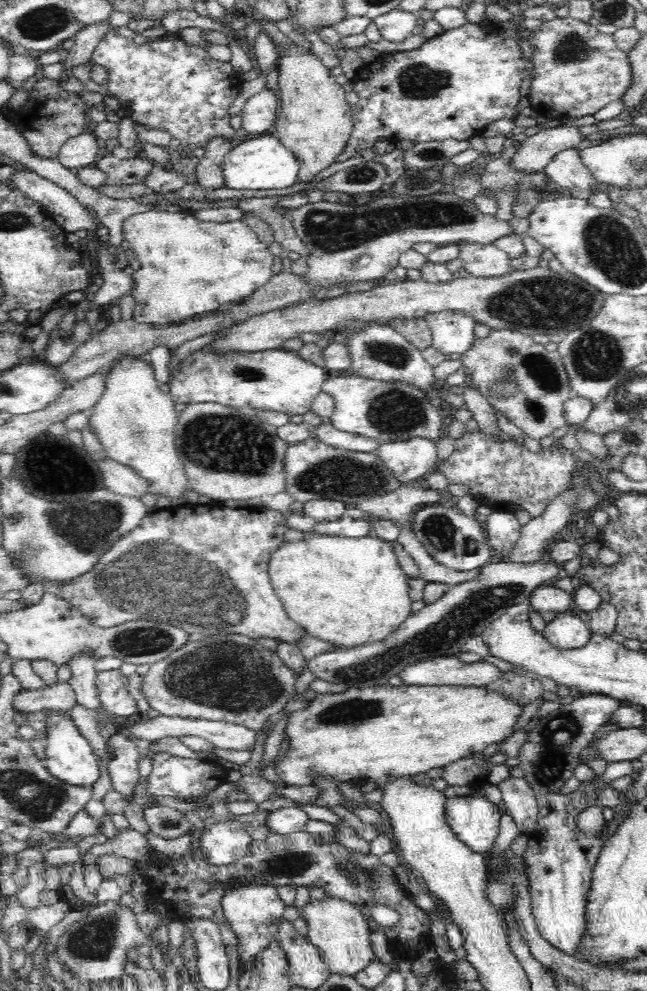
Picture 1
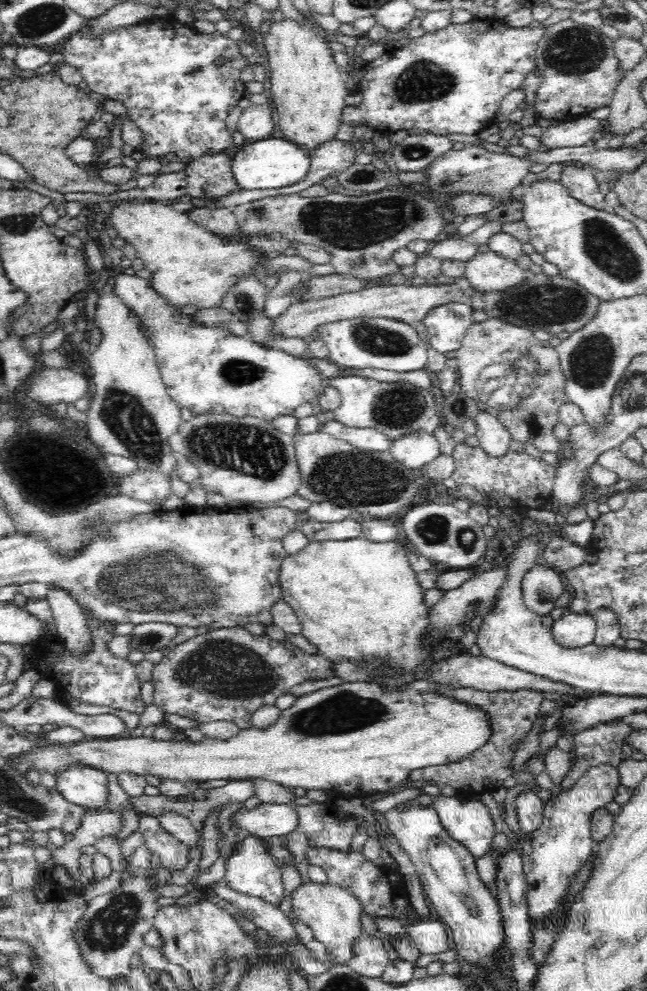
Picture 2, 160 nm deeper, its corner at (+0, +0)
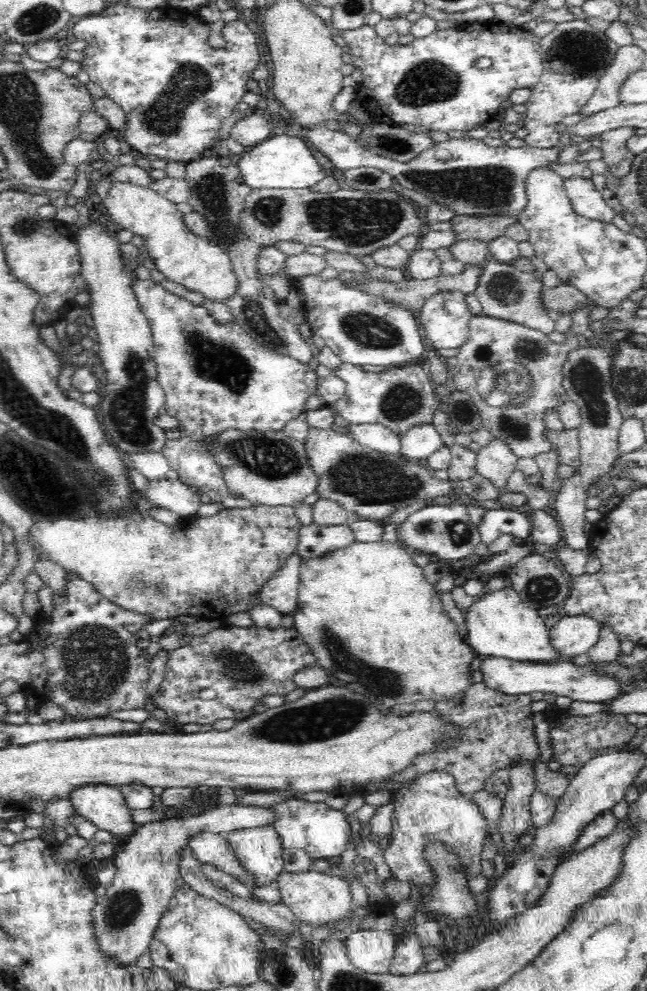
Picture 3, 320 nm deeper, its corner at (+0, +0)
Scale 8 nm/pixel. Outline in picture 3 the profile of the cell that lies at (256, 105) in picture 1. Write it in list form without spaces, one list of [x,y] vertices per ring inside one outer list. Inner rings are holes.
[[[254,111],[250,116],[240,119],[232,128],[232,139],[247,148],[254,147],[270,138],[271,128],[261,111]]]

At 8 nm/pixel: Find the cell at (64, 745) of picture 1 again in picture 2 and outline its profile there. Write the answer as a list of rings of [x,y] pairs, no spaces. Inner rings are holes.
[[[70,763],[55,774],[55,788],[66,800],[85,809],[106,807],[108,780],[102,769],[82,763]]]

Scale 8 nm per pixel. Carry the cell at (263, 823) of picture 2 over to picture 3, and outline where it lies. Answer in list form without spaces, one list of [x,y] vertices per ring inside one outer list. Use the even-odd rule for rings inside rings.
[[[216,804],[196,815],[173,817],[137,826],[129,841],[114,856],[117,869],[116,877],[106,889],[106,894],[96,897],[94,906],[91,908],[91,928],[93,928],[98,950],[103,956],[113,960],[115,966],[121,970],[125,970],[128,964],[134,964],[139,956],[149,950],[162,913],[176,890],[174,881],[179,878],[179,850],[186,846],[191,834],[204,831],[225,834],[238,830],[248,830],[248,828],[264,828],[264,826],[273,825],[276,818],[278,818],[278,813],[274,807]]]

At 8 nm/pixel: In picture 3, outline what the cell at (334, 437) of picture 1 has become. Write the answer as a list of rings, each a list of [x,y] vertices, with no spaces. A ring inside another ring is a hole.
[[[348,424],[346,434],[360,446],[368,447],[370,450],[386,454],[400,453],[400,436],[386,426],[380,424]]]

